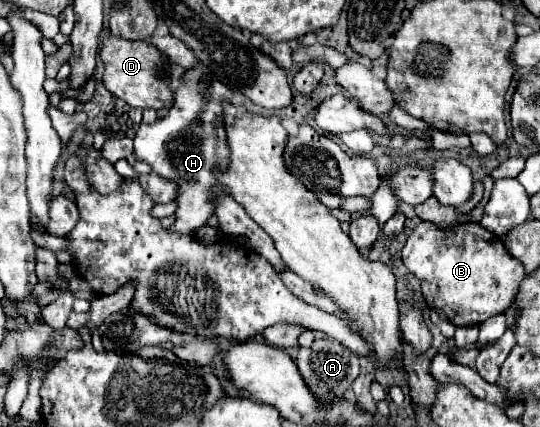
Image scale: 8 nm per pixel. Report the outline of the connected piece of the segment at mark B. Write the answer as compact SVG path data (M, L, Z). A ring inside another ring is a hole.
M422 221L406 239L402 261L422 281L428 307L446 313L456 327L480 325L492 315L504 313L524 279L522 263L508 253L494 233L478 223L440 229L430 221ZM460 245L464 245L464 251L458 249Z

